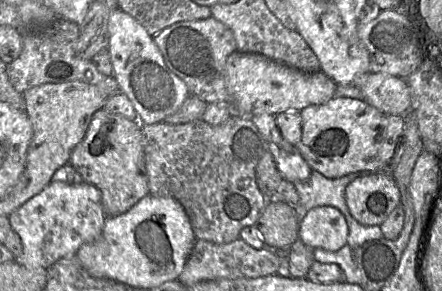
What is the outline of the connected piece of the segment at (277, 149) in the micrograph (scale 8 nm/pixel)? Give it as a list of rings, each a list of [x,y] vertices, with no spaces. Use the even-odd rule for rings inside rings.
[[[283,139],[280,142],[267,142],[266,150],[273,155],[284,180],[293,183],[305,181],[310,177],[313,169],[303,158],[297,146]]]

